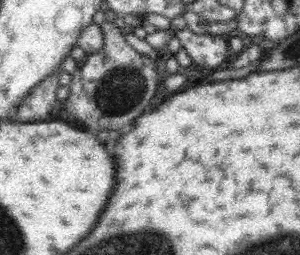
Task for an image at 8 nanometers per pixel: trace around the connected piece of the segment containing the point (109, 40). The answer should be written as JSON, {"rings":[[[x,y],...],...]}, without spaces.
{"rings":[[[107,16],[101,27],[106,35],[105,50],[88,55],[86,63],[72,74],[68,85],[70,94],[63,102],[66,112],[84,124],[82,130],[93,133],[99,128],[120,130],[128,120],[136,120],[152,105],[152,98],[162,92],[163,79],[156,70],[154,60],[132,48],[120,28],[114,24],[113,18]]]}

